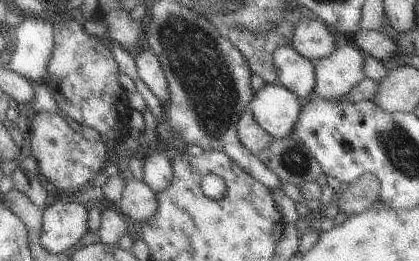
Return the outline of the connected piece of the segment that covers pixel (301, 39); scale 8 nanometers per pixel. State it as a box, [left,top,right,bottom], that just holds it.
[290,17,340,61]

